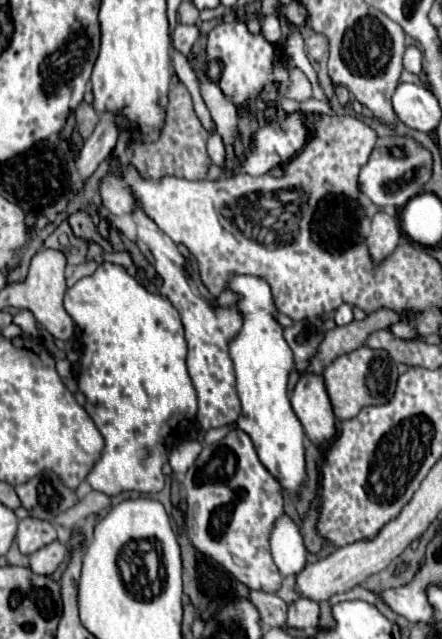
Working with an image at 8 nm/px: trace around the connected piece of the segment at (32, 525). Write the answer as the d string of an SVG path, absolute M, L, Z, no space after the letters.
M28 516L24 520L20 520L18 524L18 546L22 554L32 554L40 548L44 548L46 544L56 540L56 530L52 528L52 524L48 520L36 520L34 516Z

